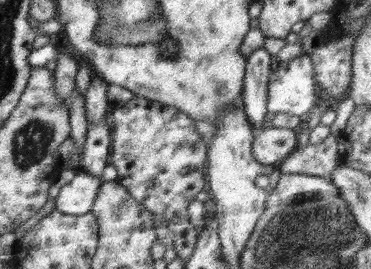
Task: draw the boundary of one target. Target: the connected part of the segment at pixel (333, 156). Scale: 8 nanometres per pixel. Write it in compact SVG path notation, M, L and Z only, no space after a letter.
M330 134L324 141L317 144L297 148L280 162L280 171L289 173L303 173L330 177L339 166L337 137Z

